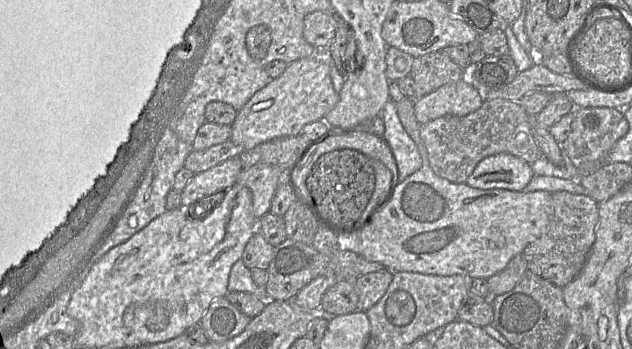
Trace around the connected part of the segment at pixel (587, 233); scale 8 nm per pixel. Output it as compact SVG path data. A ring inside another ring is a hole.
M559 191L551 194L552 215L544 233L523 251L528 271L564 288L582 270L596 240L598 203L588 195Z

